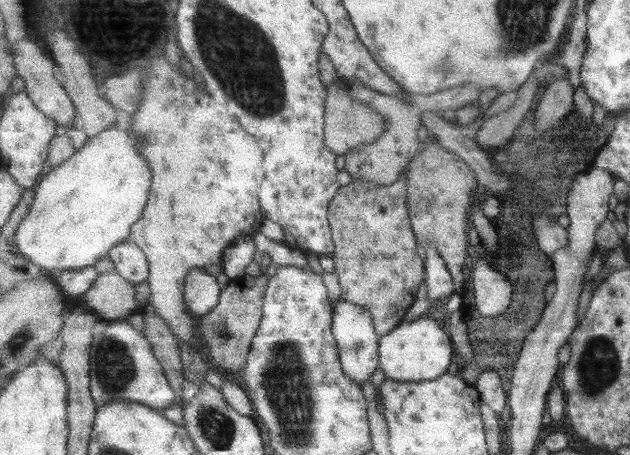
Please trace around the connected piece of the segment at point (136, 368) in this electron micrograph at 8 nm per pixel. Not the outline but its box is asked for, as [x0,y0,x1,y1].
[90,320,177,411]

